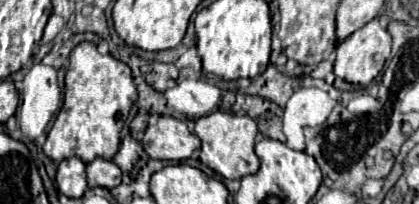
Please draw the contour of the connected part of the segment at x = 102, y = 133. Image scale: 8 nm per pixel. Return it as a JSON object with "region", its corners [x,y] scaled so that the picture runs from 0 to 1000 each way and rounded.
{"region":[[[224,211],[181,221],[167,260],[167,319],[158,338],[153,505],[148,505],[148,534],[143,534],[124,632],[115,642],[115,681],[105,701],[105,750],[124,789],[162,779],[172,760],[191,770],[200,799],[215,799],[229,770],[267,779],[286,721],[286,642],[291,642],[301,574],[305,574],[315,515],[325,505],[325,485],[329,485],[329,446],[325,446],[325,417],[315,397],[310,328],[301,309],[272,289],[267,270],[239,270]]]}

